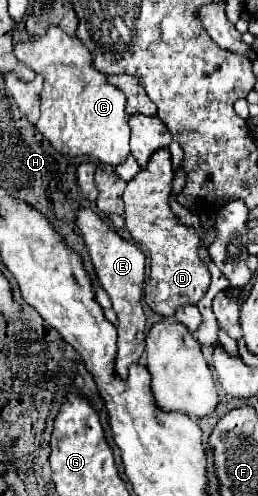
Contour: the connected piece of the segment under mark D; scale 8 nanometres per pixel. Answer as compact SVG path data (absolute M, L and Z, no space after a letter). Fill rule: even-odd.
M158 149L148 167L128 181L124 191L124 219L132 239L150 251L150 279L144 289L144 301L162 317L172 317L180 305L196 305L210 287L210 271L198 257L200 237L194 227L186 227L170 209L168 191L172 183L170 151Z

